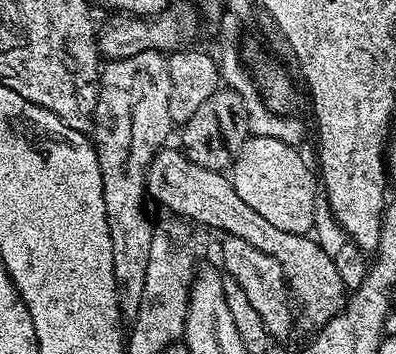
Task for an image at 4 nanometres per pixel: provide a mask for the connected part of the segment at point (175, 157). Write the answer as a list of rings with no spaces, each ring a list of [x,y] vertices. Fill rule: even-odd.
[[[170,148],[159,149],[146,169],[147,194],[174,213],[183,213],[202,225],[223,229],[223,234],[244,239],[252,243],[252,247],[264,251],[264,255],[272,255],[282,264],[286,284],[290,286],[292,301],[300,317],[302,312],[303,319],[313,327],[321,327],[331,321],[345,305],[348,288],[342,282],[337,263],[313,241],[313,236],[280,231],[280,227],[268,223],[268,219],[252,211],[252,207],[248,207],[248,203],[236,195],[225,172],[196,167],[196,163],[192,163],[192,159],[188,159],[181,148]]]

